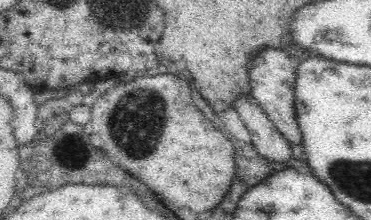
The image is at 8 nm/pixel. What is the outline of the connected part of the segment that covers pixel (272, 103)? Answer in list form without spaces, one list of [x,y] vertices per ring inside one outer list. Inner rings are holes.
[[[277,48],[263,49],[257,53],[249,65],[249,85],[251,96],[265,111],[270,121],[290,145],[302,145],[303,133],[295,114],[295,88],[297,88],[297,66],[285,51]]]

